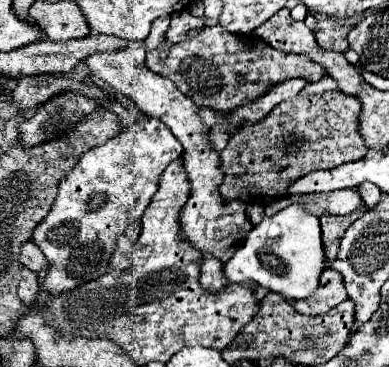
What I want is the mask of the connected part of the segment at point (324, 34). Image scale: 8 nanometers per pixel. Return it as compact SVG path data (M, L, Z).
M327 18L320 20L316 24L316 42L322 48L328 50L338 50L338 52L346 52L348 50L348 42L346 42L346 34L350 32L350 28L354 26L354 22L346 22L346 20L334 20Z

